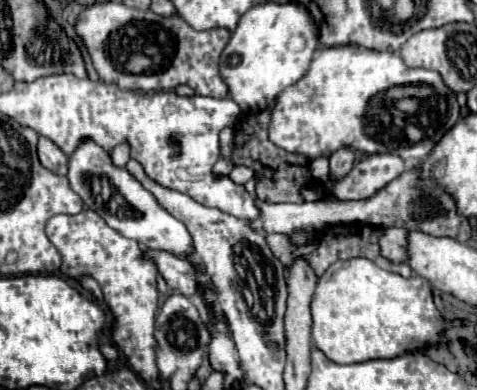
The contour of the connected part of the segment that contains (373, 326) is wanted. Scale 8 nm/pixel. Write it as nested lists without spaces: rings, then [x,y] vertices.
[[[347,259],[333,263],[327,273],[319,279],[315,297],[311,303],[313,311],[313,343],[331,361],[349,365],[369,359],[391,359],[405,353],[423,349],[425,345],[439,345],[445,333],[445,319],[433,303],[431,287],[421,277],[405,279],[399,273],[385,271],[369,259]]]

